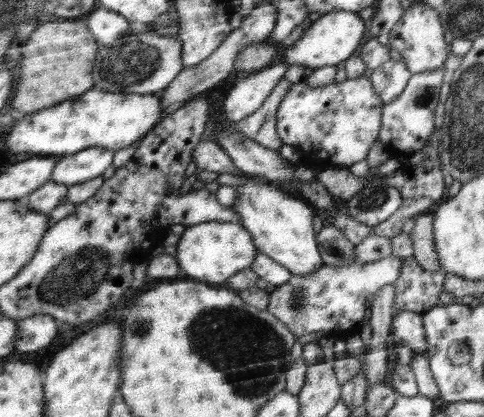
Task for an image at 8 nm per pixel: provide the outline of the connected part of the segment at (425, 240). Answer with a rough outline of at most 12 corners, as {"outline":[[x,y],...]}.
{"outline":[[431,212],[416,218],[410,236],[413,257],[430,272],[440,271]]}

